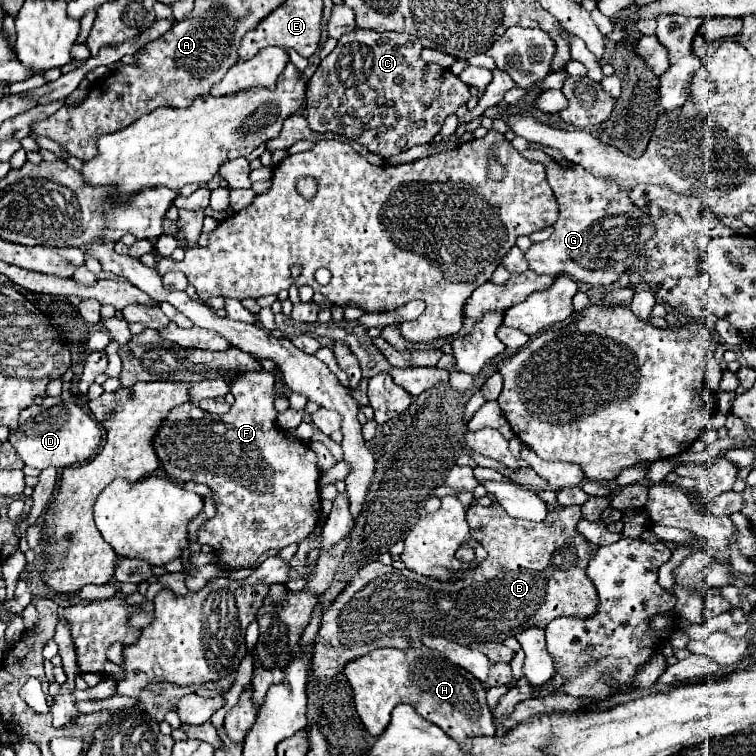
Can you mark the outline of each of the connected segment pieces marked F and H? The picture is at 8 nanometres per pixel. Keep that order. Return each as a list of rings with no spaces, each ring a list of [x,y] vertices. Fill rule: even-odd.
[[[253,372],[231,384],[235,404],[225,416],[181,404],[169,412],[153,438],[167,476],[177,482],[203,482],[213,490],[217,514],[199,530],[197,542],[209,544],[229,568],[253,566],[267,550],[303,542],[317,526],[321,496],[317,456],[303,442],[289,442],[275,426],[275,376]]]
[[[427,646],[411,650],[373,650],[345,666],[345,674],[353,688],[355,710],[371,736],[383,734],[391,710],[401,702],[411,704],[419,716],[443,728],[459,744],[465,744],[475,736],[495,736],[493,716],[485,702],[483,684],[437,650]]]

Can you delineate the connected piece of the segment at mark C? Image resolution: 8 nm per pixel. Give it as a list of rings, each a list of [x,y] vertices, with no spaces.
[[[355,28],[339,38],[337,48],[321,60],[305,92],[305,116],[309,128],[315,132],[333,132],[367,146],[371,152],[387,158],[405,152],[417,144],[429,144],[439,134],[447,116],[455,114],[469,98],[469,86],[465,86],[451,70],[425,62],[421,58],[423,44],[409,34],[399,32],[373,32]]]

